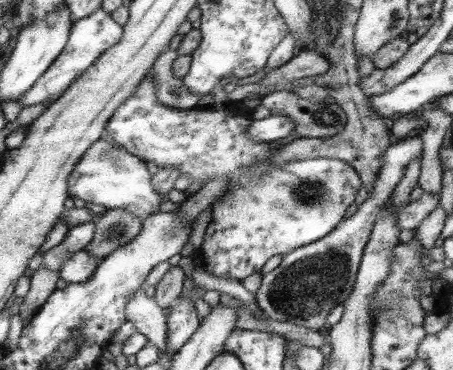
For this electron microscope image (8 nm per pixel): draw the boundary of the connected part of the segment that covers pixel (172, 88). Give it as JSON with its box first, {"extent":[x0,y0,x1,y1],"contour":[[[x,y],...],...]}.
{"extent":[152,47,202,110],"contour":[[[175,47],[165,50],[155,60],[152,66],[152,75],[158,90],[158,98],[165,106],[180,108],[181,110],[195,109],[202,96],[193,94],[183,81],[175,75],[171,65],[178,56]]]}

